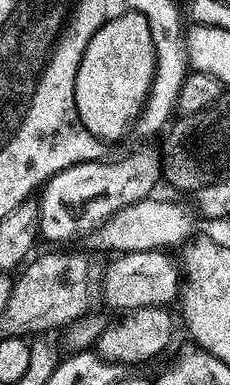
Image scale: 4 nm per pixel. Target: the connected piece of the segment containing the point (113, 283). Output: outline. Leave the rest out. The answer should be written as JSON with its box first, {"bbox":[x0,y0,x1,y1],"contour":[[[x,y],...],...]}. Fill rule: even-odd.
{"bbox":[100,250,180,311],"contour":[[[138,250],[136,253],[121,253],[113,256],[112,262],[104,269],[104,278],[100,281],[100,293],[104,301],[112,309],[128,309],[124,311],[139,311],[153,307],[168,307],[177,300],[180,281],[178,278],[177,264],[167,257],[167,252],[150,250]]]}

